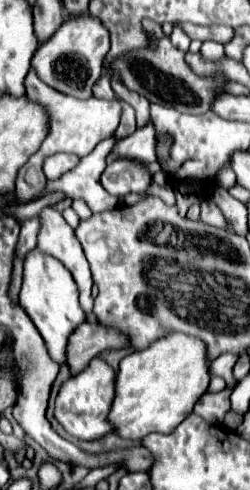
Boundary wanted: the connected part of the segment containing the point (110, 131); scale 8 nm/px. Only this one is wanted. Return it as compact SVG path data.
M32 70L26 78L26 96L44 104L48 114L50 114L50 132L46 136L46 140L40 144L38 152L34 154L34 168L38 164L44 162L46 156L52 156L56 152L70 152L76 156L88 156L94 146L106 138L112 138L118 124L120 124L120 116L122 116L122 104L118 100L100 100L100 98L86 98L86 100L78 100L74 96L62 94L54 88L50 88L48 84L44 84L36 72Z

